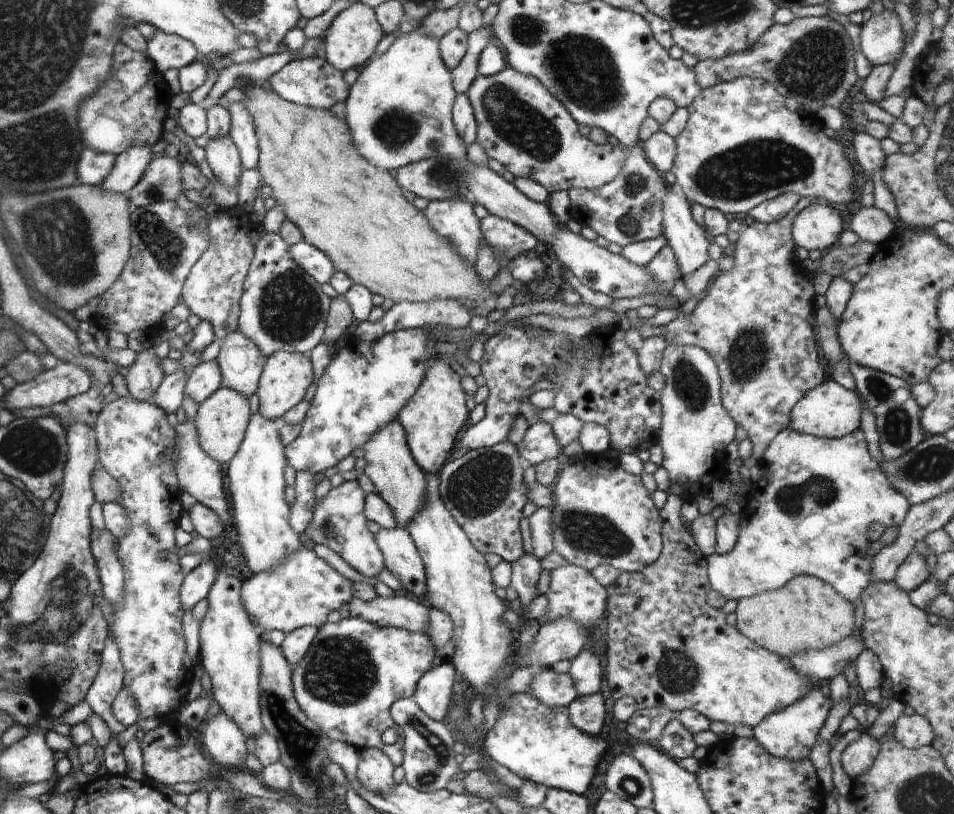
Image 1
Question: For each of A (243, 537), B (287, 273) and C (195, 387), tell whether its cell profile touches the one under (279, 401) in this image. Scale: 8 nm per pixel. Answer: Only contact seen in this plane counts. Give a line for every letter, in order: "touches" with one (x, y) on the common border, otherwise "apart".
A: touches (268, 418)
B: touches (288, 352)
C: apart

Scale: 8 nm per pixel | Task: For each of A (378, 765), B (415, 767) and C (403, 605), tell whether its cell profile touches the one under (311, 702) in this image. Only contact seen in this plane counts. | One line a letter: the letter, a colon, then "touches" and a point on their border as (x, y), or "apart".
A: touches (382, 752)
B: touches (391, 705)
C: touches (386, 626)

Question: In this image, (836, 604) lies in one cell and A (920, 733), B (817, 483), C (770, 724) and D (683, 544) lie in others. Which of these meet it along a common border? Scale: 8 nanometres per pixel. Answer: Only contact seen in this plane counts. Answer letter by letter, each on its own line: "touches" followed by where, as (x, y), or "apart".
A: apart
B: touches (799, 575)
C: apart
D: touches (759, 645)

